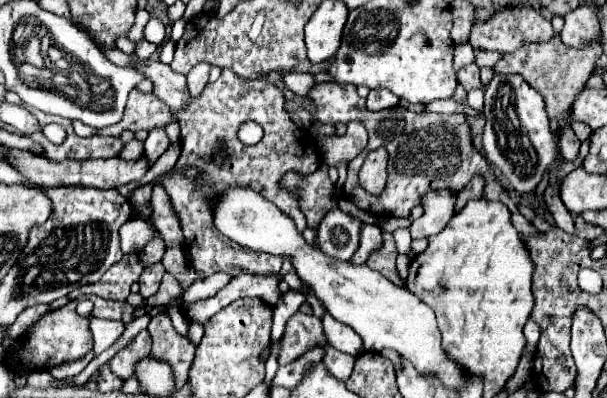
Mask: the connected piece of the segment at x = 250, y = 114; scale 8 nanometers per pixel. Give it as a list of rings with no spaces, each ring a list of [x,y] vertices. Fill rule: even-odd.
[[[146,59],[140,63],[138,71],[154,83],[154,93],[160,101],[170,107],[172,117],[180,125],[180,157],[174,165],[174,171],[160,177],[160,183],[166,187],[174,209],[180,217],[180,225],[184,231],[184,251],[190,253],[190,263],[206,277],[216,271],[224,271],[230,275],[238,273],[252,273],[252,275],[272,275],[280,273],[282,257],[268,255],[268,253],[250,253],[248,249],[232,243],[230,239],[222,237],[214,225],[214,203],[224,191],[232,187],[250,187],[252,191],[264,195],[270,203],[274,203],[280,211],[292,217],[298,231],[304,231],[306,219],[298,207],[296,195],[278,189],[278,179],[284,171],[296,169],[300,173],[312,173],[320,167],[320,153],[318,145],[314,149],[312,135],[308,137],[306,131],[300,129],[298,139],[298,125],[290,119],[286,107],[282,107],[282,93],[270,85],[268,81],[250,81],[238,77],[230,69],[222,69],[218,81],[208,83],[198,97],[192,97],[186,87],[186,77],[174,73],[170,65],[164,65],[154,59]],[[254,121],[262,125],[264,137],[256,145],[244,145],[238,139],[238,129],[246,123]],[[188,167],[196,167],[196,177],[186,177],[182,171]]]

